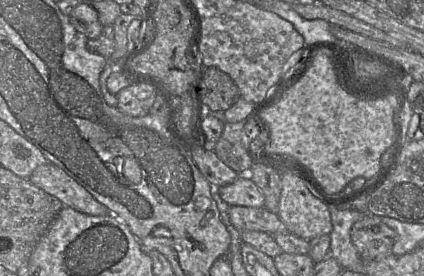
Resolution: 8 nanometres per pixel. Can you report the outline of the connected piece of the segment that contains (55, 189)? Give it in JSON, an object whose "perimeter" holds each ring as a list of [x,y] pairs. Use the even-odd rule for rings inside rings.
{"perimeter":[[[51,162],[38,166],[28,180],[58,198],[65,206],[91,216],[105,216],[109,209],[84,187]]]}

